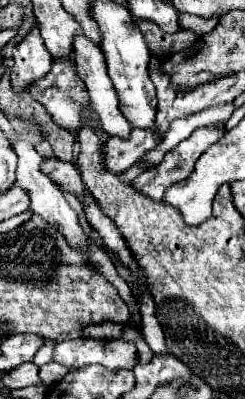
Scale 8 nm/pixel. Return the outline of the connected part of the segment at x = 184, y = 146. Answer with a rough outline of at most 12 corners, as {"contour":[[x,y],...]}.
{"contour":[[198,128],[134,184],[160,200],[224,134]]}

